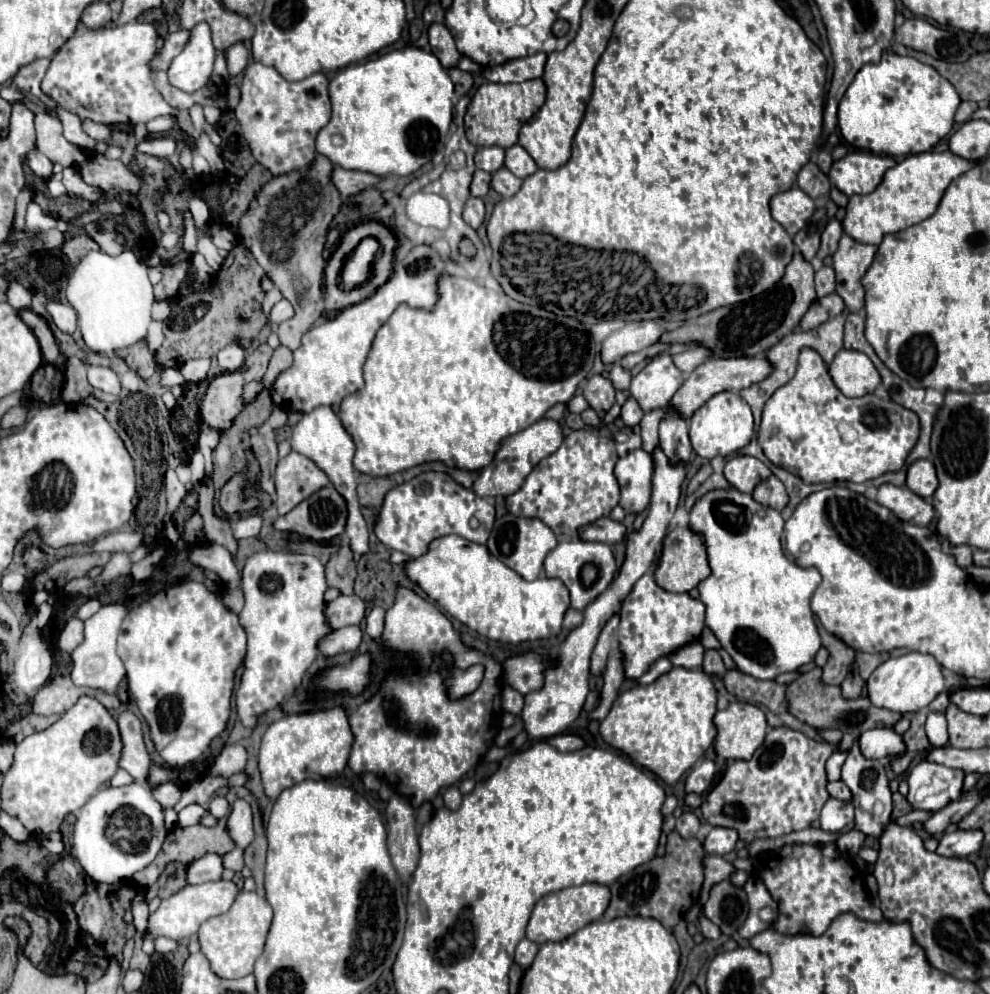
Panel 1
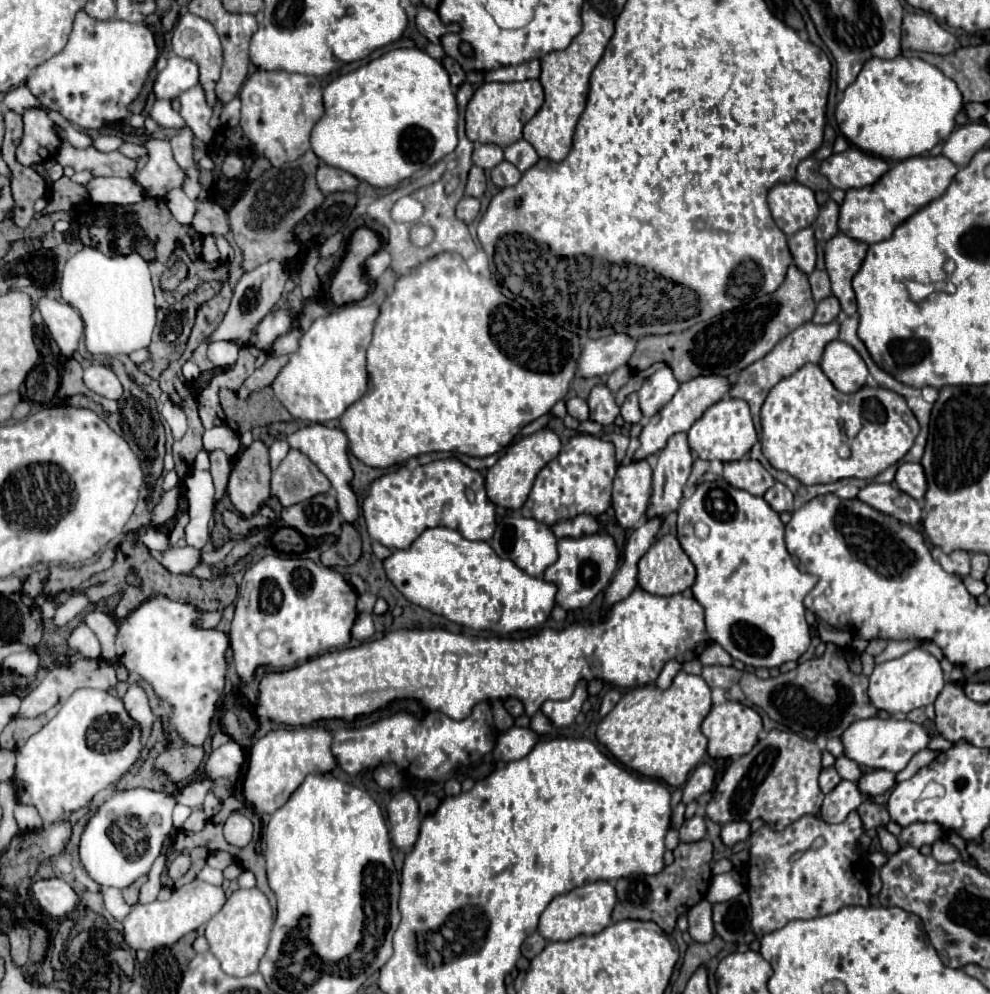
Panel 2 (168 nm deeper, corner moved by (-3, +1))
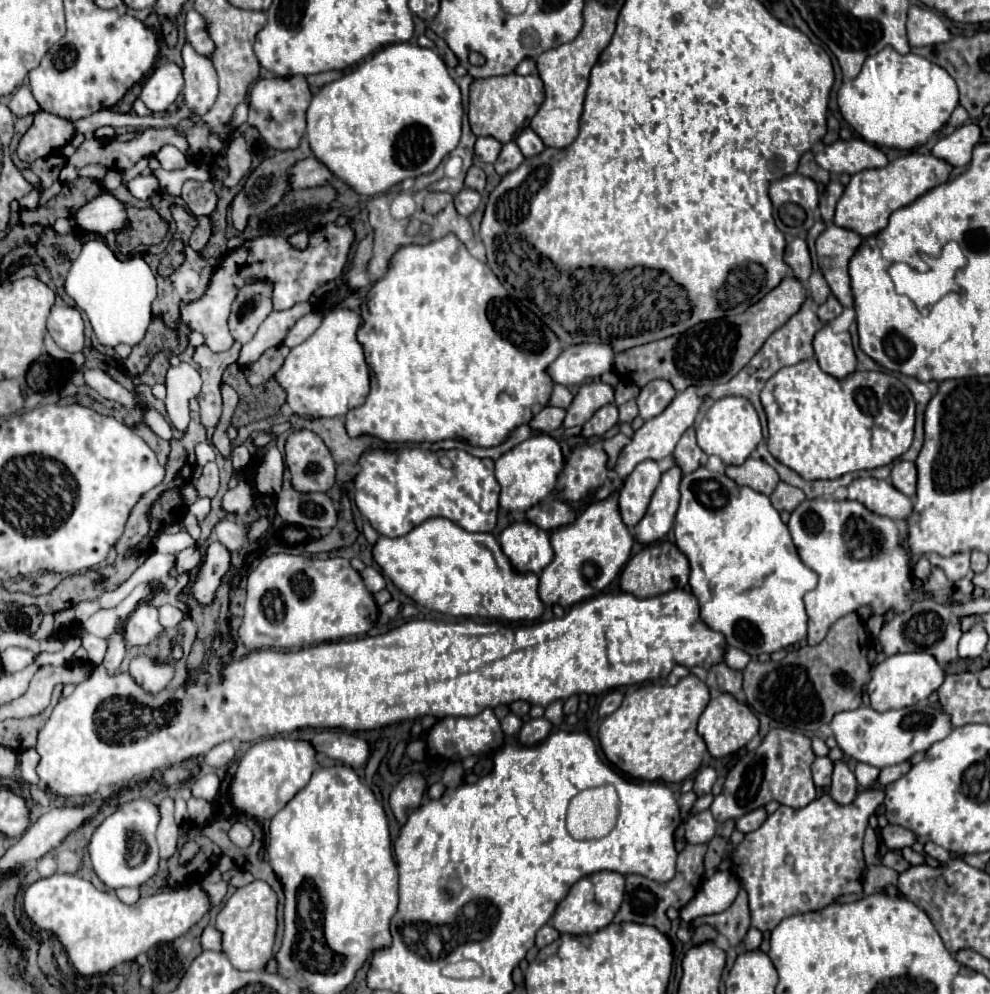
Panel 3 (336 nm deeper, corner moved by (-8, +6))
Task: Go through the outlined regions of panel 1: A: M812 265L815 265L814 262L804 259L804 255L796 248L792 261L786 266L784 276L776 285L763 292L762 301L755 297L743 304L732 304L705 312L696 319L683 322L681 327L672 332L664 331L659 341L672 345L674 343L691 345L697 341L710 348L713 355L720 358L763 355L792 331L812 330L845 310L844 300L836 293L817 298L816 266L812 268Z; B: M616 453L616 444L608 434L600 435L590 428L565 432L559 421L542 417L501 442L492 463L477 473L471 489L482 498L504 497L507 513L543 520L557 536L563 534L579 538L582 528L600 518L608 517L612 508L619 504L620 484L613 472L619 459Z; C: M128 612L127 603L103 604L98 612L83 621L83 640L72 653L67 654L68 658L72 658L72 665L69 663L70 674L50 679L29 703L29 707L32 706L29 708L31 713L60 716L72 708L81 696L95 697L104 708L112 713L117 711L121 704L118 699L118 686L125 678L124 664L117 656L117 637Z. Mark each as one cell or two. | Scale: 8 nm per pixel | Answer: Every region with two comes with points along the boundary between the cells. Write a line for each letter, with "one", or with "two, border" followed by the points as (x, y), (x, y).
A: two, border (817, 298), (805, 311), (796, 325), (797, 328)
B: two, border (566, 432), (559, 446), (544, 457), (527, 474), (520, 487), (504, 497)
C: two, border (69, 675), (71, 681), (78, 686), (97, 688), (110, 695), (117, 695)

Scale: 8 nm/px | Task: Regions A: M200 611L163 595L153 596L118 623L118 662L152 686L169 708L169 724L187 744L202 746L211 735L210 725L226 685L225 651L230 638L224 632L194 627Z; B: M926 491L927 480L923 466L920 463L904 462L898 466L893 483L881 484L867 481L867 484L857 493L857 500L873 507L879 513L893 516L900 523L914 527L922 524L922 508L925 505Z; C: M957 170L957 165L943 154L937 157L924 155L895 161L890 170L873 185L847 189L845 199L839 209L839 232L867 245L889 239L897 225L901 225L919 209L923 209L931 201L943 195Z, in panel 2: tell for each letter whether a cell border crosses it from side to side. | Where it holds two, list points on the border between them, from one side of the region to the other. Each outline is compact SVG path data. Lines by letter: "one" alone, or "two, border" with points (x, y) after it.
A: one
B: two, border (893, 482), (907, 493), (922, 507)
C: one

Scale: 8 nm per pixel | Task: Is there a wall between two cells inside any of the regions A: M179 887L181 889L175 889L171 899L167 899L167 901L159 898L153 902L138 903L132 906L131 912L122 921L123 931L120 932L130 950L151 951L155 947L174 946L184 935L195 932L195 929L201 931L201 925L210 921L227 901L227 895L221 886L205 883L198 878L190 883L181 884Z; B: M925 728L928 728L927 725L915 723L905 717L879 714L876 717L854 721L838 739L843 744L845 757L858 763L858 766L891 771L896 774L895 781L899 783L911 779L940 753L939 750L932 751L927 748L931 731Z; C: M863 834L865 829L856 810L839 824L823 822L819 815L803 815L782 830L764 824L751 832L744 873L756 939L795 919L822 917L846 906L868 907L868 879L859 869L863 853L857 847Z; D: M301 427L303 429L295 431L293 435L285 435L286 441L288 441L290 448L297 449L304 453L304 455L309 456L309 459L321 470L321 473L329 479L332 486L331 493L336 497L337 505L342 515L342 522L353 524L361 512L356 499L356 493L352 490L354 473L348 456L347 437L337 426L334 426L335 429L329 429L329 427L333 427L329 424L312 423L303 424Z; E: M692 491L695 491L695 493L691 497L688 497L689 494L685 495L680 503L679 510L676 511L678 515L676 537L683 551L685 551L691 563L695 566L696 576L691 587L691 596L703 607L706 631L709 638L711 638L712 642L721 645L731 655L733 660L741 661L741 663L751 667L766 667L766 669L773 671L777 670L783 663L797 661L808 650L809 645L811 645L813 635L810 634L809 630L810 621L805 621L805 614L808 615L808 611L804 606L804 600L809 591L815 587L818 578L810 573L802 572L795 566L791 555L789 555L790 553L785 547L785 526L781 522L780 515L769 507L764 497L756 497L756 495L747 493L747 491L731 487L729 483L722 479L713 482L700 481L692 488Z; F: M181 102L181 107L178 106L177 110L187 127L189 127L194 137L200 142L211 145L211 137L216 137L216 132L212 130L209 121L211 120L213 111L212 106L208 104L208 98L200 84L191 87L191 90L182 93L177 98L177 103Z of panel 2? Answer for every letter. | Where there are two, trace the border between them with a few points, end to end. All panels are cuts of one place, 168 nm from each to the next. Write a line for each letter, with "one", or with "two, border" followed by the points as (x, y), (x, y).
A: one
B: two, border (926, 748), (919, 750), (896, 774)
C: one
D: one
E: one
F: one

